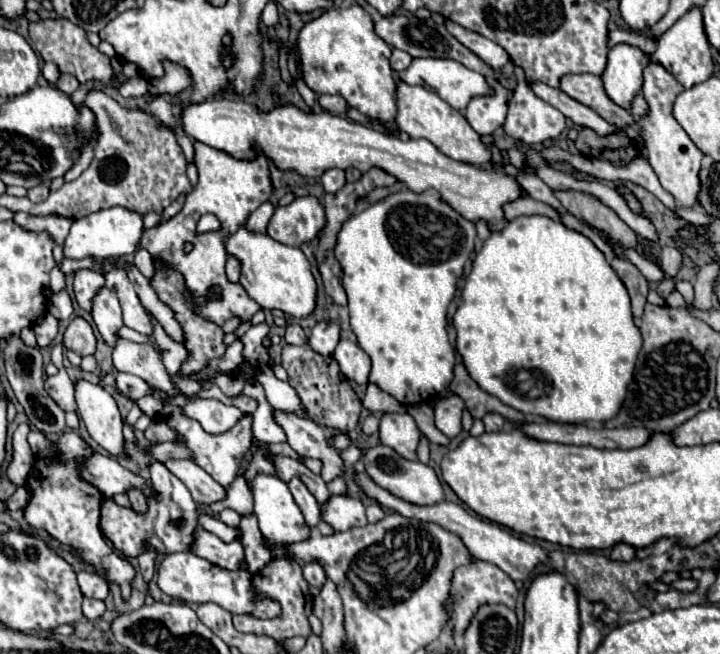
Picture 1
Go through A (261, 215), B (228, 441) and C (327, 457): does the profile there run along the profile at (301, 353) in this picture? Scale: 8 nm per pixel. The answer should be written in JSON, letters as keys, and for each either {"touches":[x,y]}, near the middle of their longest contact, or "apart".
{"A":"apart","B":"apart","C":{"touches":[317,423]}}

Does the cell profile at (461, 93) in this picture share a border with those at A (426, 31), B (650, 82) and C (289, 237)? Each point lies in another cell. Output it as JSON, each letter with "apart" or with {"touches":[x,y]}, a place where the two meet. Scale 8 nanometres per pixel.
{"A":{"touches":[455,61]},"B":"apart","C":"apart"}

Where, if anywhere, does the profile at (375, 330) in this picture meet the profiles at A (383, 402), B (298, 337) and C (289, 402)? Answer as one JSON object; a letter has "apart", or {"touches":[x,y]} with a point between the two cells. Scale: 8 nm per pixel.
{"A":{"touches":[388,393]},"B":"apart","C":"apart"}

